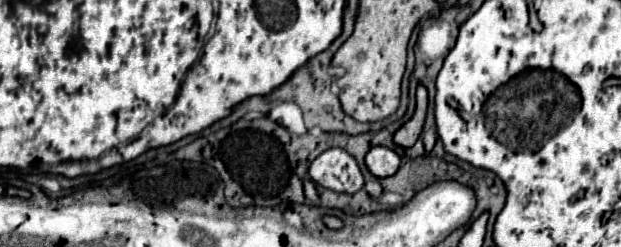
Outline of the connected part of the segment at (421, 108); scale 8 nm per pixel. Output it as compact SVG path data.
M424 87L416 89L416 111L410 121L406 121L396 133L394 133L394 143L400 147L412 147L414 141L418 139L424 119L426 119L426 107L428 107L428 93Z

